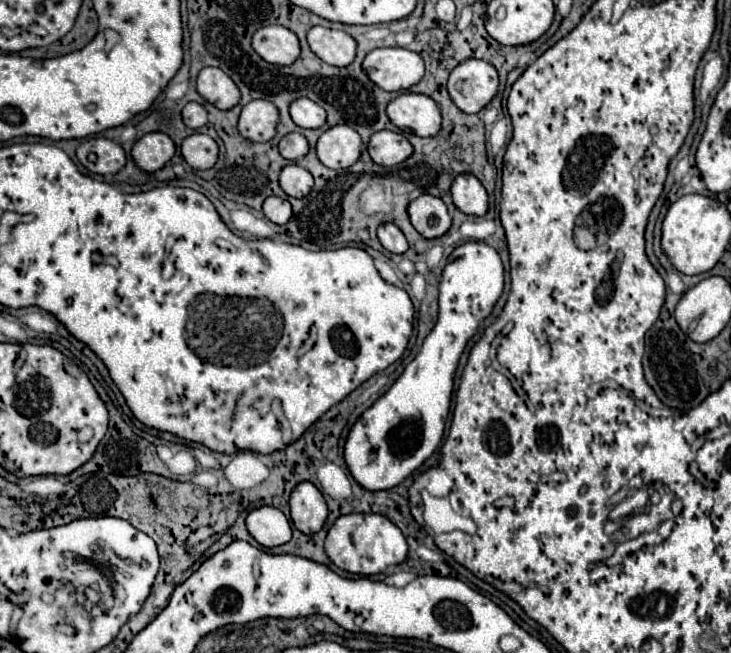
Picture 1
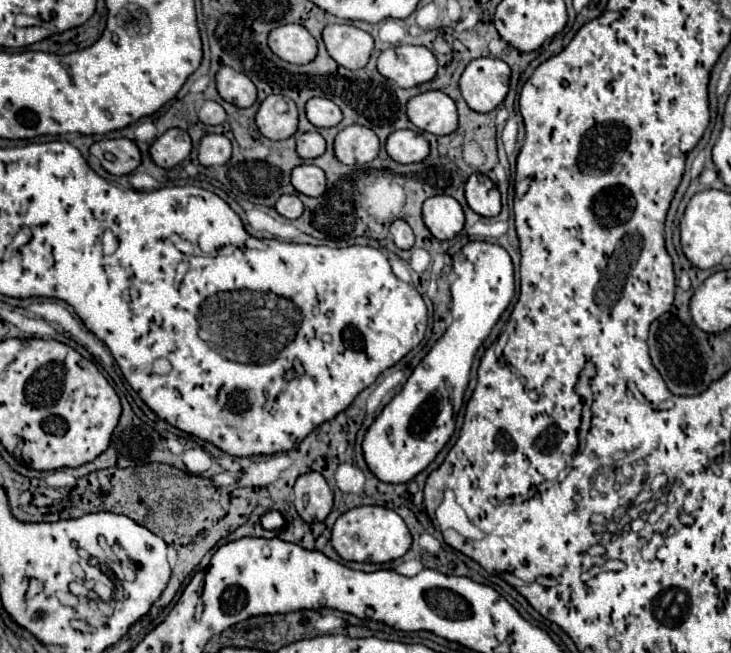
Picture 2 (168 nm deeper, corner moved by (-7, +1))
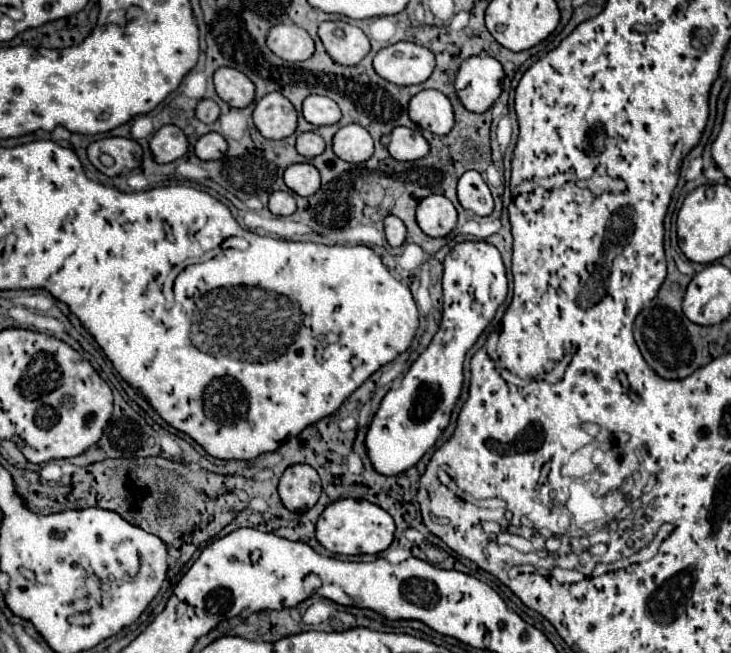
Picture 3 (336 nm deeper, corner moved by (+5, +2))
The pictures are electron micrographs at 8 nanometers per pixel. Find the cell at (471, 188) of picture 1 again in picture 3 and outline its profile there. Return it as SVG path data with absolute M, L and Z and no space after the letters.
M466 171L458 181L458 201L476 215L490 215L494 209L492 193L478 171Z

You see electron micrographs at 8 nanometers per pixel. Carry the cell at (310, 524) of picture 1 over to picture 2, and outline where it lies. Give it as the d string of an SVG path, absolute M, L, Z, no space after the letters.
M302 474L294 484L294 506L304 522L324 522L332 510L332 490L322 474Z

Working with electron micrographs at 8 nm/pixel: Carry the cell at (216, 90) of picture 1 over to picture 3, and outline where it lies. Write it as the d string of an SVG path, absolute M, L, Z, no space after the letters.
M220 67L214 73L214 85L216 93L232 107L248 107L256 95L254 83L242 71L232 67Z

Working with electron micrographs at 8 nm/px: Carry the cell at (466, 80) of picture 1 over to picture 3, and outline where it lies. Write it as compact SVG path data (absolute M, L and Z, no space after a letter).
M468 57L454 81L462 105L472 113L488 111L502 93L504 69L494 57Z

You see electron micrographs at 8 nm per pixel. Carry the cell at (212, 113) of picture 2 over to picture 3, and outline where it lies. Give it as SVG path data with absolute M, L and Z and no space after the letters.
M202 99L196 107L196 117L202 121L202 123L214 123L220 115L220 107L216 101L212 99Z

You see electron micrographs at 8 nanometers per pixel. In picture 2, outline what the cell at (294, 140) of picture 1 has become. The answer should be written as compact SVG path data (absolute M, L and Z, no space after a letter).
M306 132L296 138L296 152L300 158L318 158L326 150L326 142L318 132Z

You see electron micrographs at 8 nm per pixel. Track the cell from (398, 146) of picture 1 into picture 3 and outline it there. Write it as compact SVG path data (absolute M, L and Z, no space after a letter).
M396 127L390 133L388 151L396 161L416 161L428 155L430 145L420 131L408 127Z

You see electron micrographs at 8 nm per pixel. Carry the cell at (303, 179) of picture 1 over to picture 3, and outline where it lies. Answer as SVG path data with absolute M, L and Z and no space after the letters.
M300 163L300 165L290 165L284 171L284 183L298 195L310 197L320 189L320 173L314 165L310 163Z

